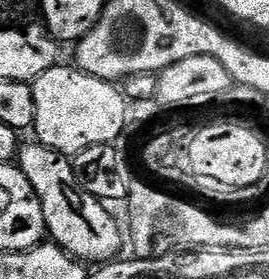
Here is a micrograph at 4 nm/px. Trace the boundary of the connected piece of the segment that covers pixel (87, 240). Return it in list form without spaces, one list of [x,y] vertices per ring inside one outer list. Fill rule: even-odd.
[[[31,142],[23,143],[16,157],[17,167],[32,182],[32,190],[40,198],[40,206],[44,210],[44,222],[49,239],[63,248],[79,261],[103,259],[102,248],[110,248],[114,236],[118,232],[118,224],[103,201],[97,200],[84,186],[80,186],[74,178],[74,165],[71,157],[48,146]]]

